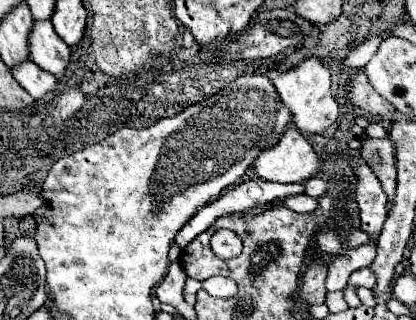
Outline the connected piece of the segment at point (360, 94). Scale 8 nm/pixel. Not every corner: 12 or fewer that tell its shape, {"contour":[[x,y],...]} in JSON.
{"contour":[[364,68],[350,82],[348,98],[372,116],[390,116],[386,102],[366,78]]}

